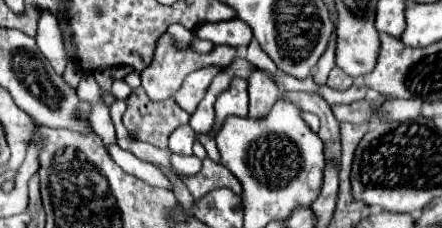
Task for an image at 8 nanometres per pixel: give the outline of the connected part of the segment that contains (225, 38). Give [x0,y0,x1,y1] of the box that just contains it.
[195,19,253,45]

